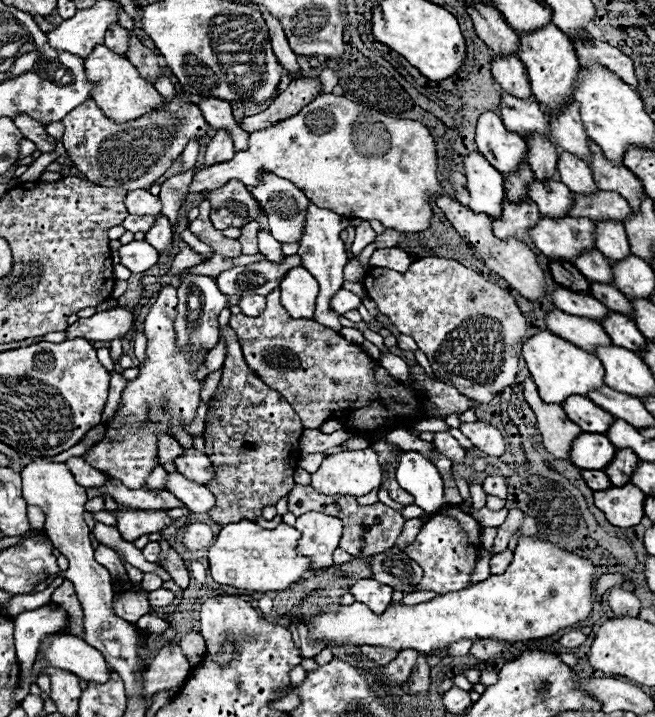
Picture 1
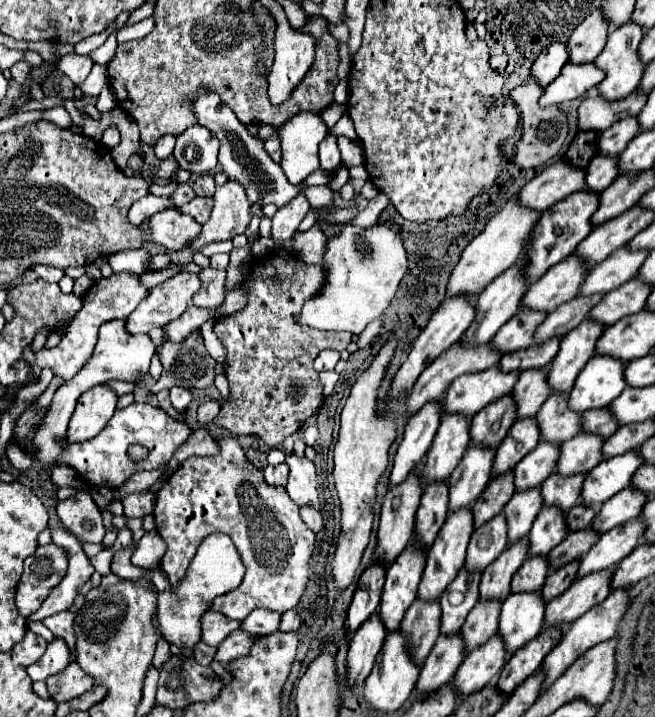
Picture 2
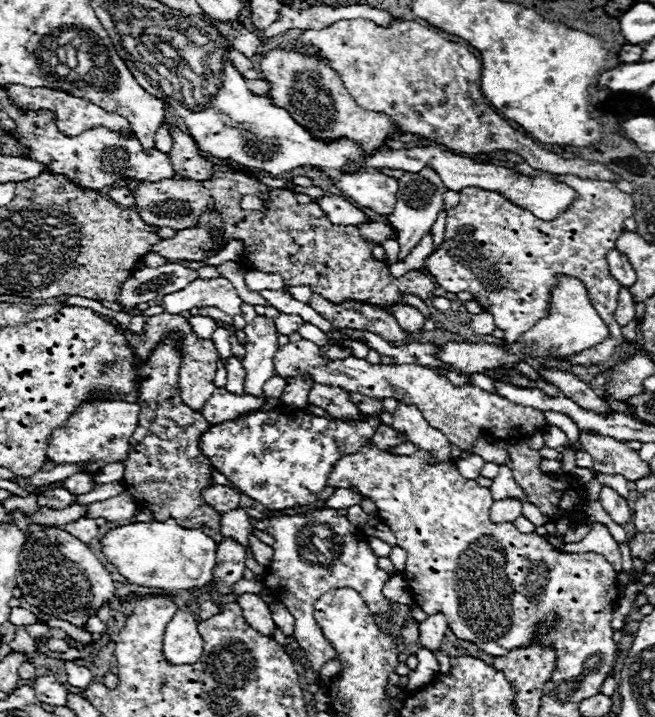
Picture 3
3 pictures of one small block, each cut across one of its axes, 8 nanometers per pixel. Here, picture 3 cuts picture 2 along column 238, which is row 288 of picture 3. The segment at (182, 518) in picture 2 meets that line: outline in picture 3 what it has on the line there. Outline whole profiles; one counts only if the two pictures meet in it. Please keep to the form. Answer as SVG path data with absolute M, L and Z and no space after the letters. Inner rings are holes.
M556 174L554 178L574 188L576 198L568 210L550 222L536 218L530 210L510 202L500 192L464 188L460 192L460 204L446 216L444 244L426 260L426 270L444 290L454 294L462 290L470 292L482 310L494 316L496 326L504 330L506 342L518 342L526 330L548 316L552 288L558 284L560 274L582 280L592 306L610 330L610 338L570 356L568 364L592 368L608 362L616 348L624 344L622 328L614 318L620 284L608 270L606 254L624 232L622 222L632 216L634 204L630 194L620 192L608 180L576 178L570 174Z

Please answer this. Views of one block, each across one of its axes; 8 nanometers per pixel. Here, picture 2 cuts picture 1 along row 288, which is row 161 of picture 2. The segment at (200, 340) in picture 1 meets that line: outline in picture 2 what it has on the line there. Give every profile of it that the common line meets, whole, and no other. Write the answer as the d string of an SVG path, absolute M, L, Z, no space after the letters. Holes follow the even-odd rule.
M202 126L186 128L174 148L174 158L178 160L180 168L192 174L206 174L218 164L218 140L214 134Z

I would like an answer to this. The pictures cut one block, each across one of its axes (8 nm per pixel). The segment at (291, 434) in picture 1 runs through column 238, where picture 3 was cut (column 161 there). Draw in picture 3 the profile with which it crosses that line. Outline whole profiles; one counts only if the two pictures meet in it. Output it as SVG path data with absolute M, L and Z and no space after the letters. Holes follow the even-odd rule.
M170 336L154 350L150 362L140 368L142 394L138 400L138 427L130 438L130 458L124 462L122 482L138 504L148 504L144 508L152 510L154 520L182 520L178 522L182 528L200 528L216 542L222 542L220 512L202 500L202 488L212 484L212 466L210 460L200 452L198 440L210 424L200 412L190 410L180 400L180 354L174 348L176 342L178 338Z

